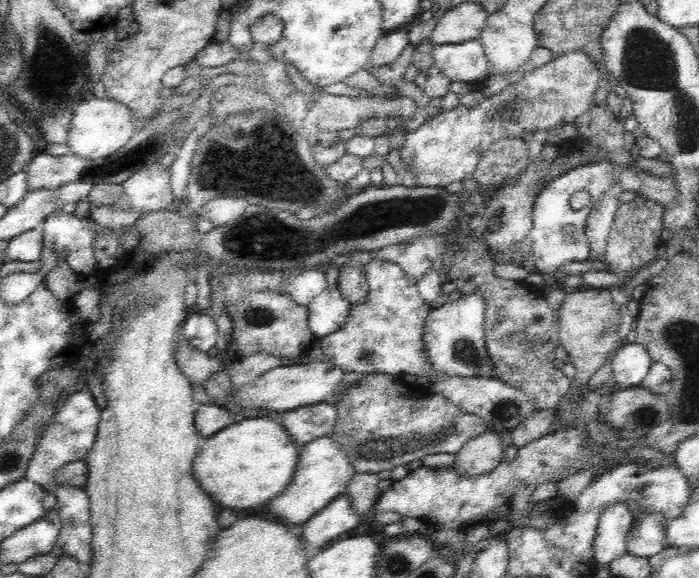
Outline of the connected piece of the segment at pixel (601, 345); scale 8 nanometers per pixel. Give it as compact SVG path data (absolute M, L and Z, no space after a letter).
M591 287L569 290L558 312L558 336L560 345L567 351L565 361L576 368L570 389L574 393L588 384L590 376L603 366L614 344L620 340L618 330L622 324L622 316L620 306L614 304L608 289Z

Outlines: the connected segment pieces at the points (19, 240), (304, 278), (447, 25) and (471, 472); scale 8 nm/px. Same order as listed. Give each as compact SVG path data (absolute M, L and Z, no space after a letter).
M42 224L9 241L4 261L33 262L41 259L44 228Z
M306 270L290 279L290 282L286 281L284 290L296 304L308 307L310 302L329 286L321 270Z
M461 2L458 6L447 9L437 20L428 39L435 45L442 45L480 38L487 16L486 9L477 2Z
M486 431L471 438L455 453L456 474L463 477L479 477L492 472L503 459L504 448L498 431Z

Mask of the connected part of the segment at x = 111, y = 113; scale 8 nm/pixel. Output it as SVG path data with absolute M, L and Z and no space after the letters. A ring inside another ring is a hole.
M108 97L88 98L73 110L73 117L68 126L66 144L70 147L70 154L82 159L101 159L120 150L134 131L137 124L132 117L132 111L125 104L116 102Z

